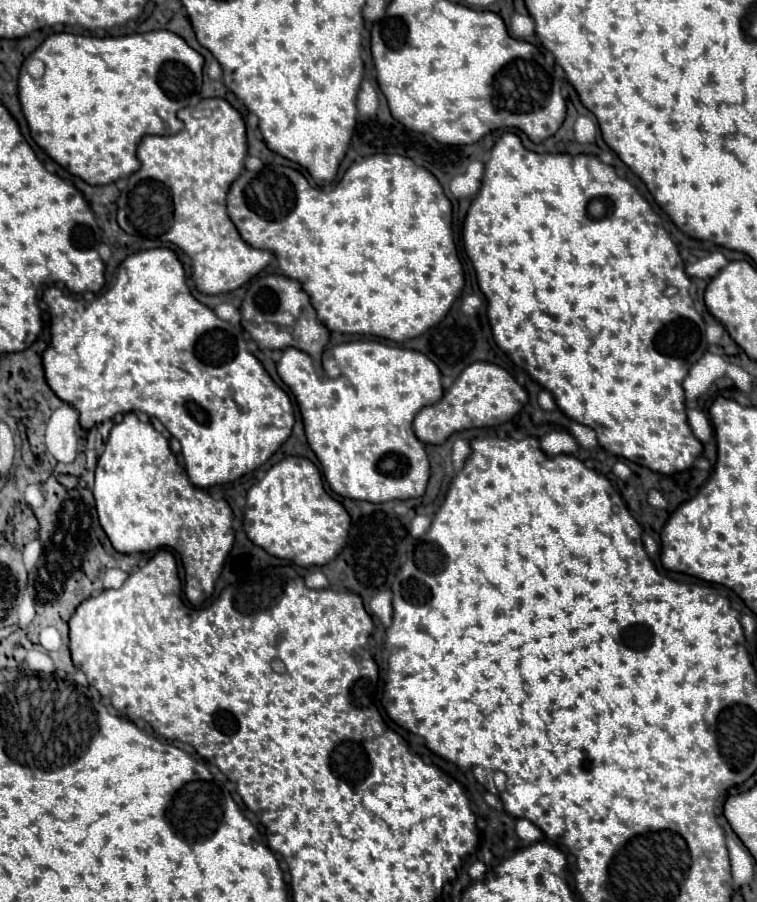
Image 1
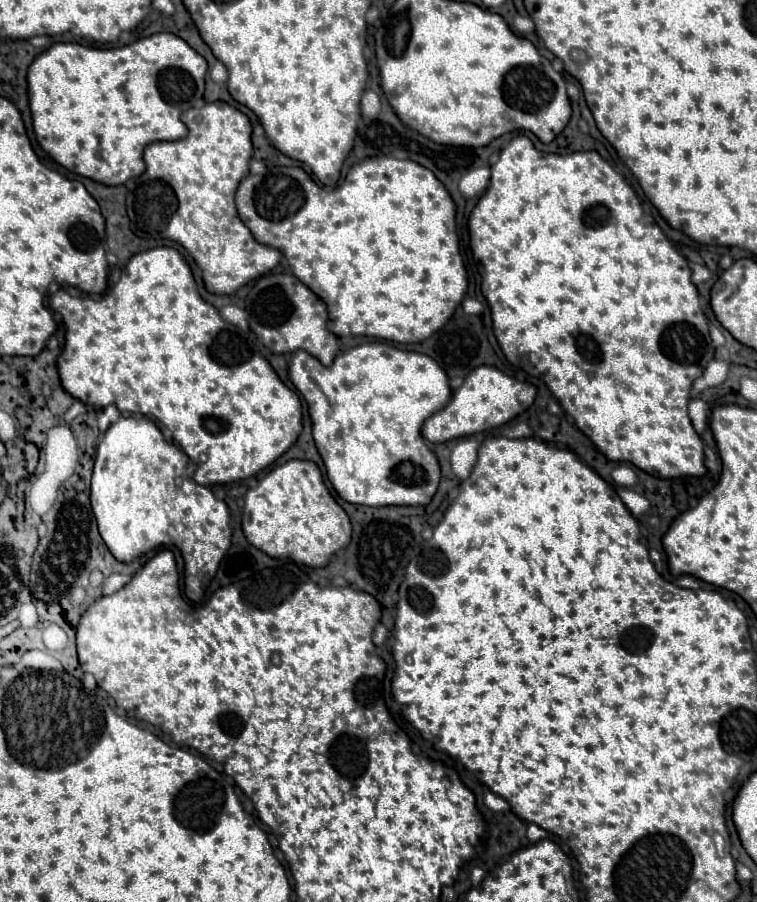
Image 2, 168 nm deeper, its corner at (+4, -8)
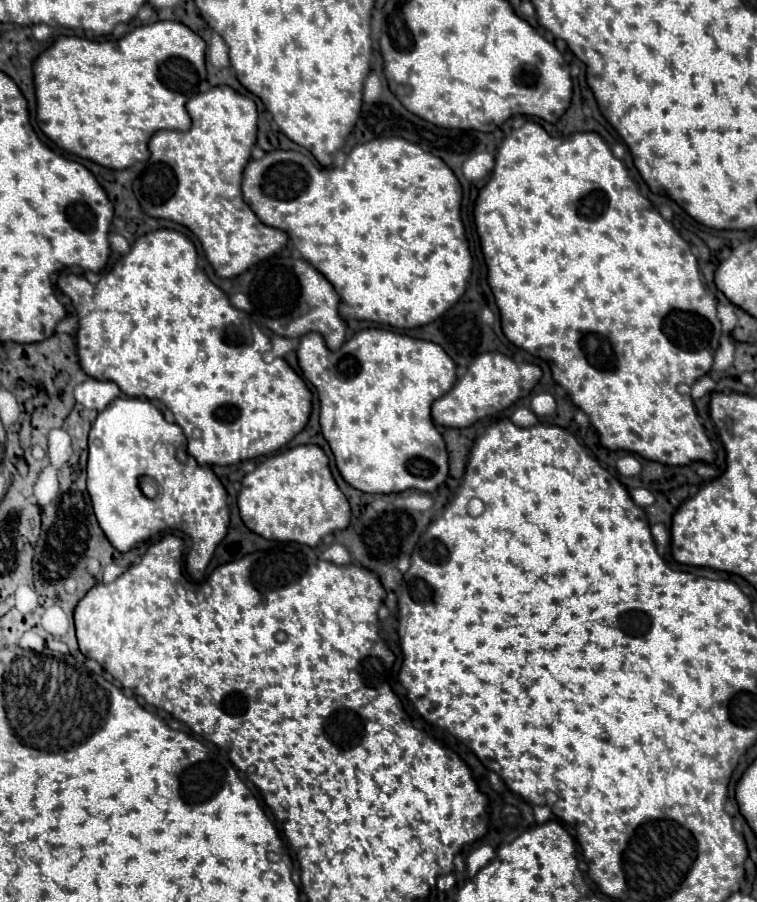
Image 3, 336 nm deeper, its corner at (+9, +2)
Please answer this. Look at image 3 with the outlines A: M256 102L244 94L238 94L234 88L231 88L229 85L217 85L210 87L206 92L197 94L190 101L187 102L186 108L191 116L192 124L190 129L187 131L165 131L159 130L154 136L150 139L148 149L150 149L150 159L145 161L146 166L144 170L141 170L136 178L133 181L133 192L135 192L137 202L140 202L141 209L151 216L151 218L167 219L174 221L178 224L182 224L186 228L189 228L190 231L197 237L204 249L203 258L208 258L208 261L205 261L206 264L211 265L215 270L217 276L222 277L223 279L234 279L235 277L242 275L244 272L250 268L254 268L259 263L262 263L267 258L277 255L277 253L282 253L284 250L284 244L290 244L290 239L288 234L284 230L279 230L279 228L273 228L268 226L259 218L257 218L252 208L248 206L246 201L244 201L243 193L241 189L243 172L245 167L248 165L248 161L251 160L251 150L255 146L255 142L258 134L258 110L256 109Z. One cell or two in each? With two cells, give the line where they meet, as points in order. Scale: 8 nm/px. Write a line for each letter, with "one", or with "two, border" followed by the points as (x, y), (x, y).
A: one

